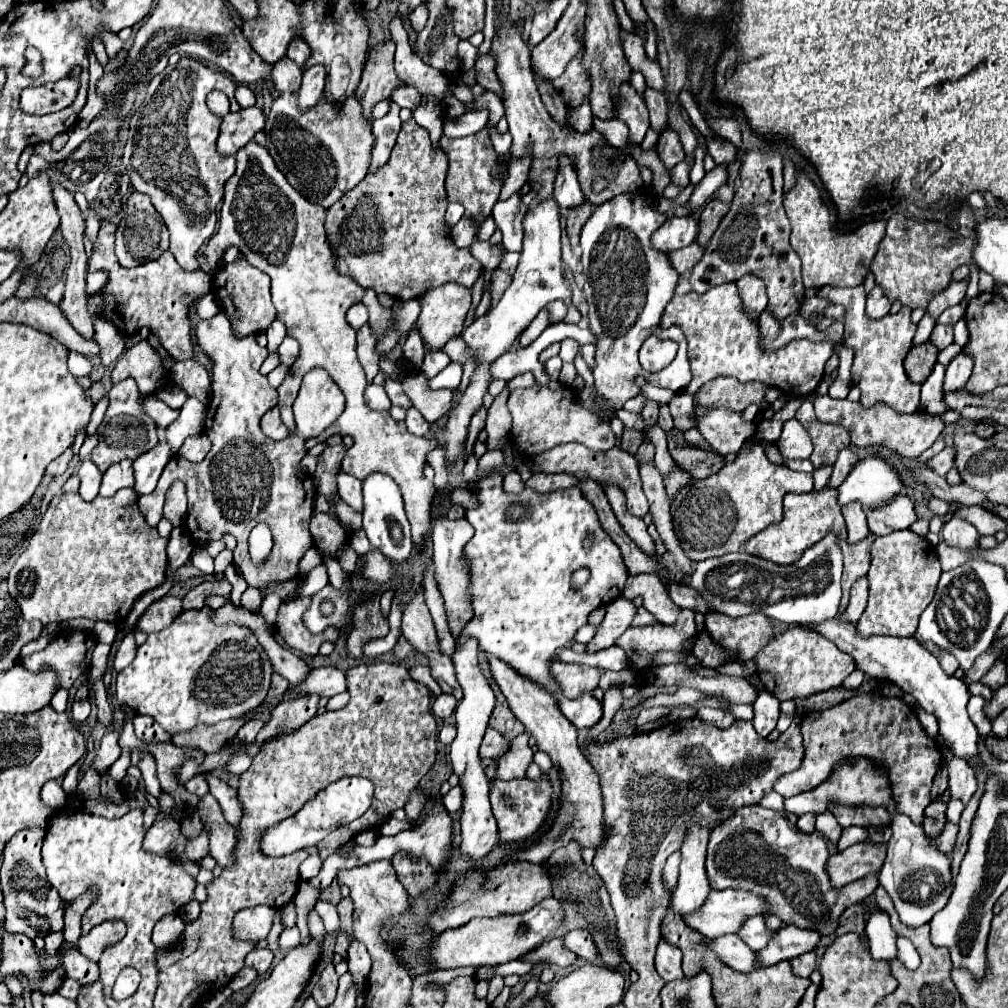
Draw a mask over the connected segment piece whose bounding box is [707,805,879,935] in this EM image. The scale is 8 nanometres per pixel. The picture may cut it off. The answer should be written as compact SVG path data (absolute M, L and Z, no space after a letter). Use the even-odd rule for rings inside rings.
M751 805L737 809L711 831L707 875L713 889L747 889L767 897L767 901L771 901L771 913L781 917L783 923L831 935L843 907L847 909L847 905L867 899L877 889L879 881L877 875L871 875L857 881L857 885L837 889L831 885L825 869L827 857L829 849L821 833L801 833L787 821L785 811L775 813L761 805Z

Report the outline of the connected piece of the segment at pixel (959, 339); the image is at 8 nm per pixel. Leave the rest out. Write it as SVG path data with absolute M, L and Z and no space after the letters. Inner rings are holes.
M965 318L959 320L954 325L954 342L964 347L969 340L969 331Z

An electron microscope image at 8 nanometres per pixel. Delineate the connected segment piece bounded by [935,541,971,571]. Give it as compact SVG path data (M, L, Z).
M941 541L935 549L937 549L937 557L941 561L943 571L955 569L957 565L963 565L963 561L967 561L967 557L971 557L969 553L959 553L959 549L951 549L945 541Z

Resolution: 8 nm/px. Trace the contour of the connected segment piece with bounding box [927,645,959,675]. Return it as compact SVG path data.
M927 645L927 649L931 649L935 657L939 657L939 663L947 675L953 675L959 669L959 663L955 661L955 657L951 657L951 653L943 653L943 649L935 649L935 645Z

